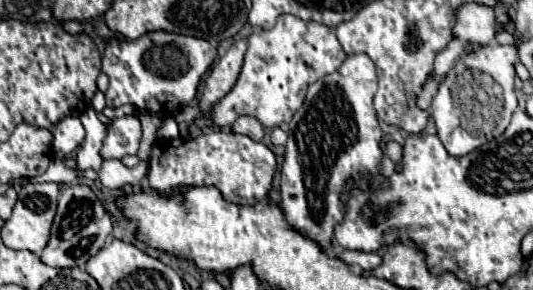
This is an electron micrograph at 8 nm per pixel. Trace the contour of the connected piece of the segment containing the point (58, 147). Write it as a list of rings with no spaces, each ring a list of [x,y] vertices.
[[[65,117],[53,127],[53,155],[63,159],[65,155],[71,155],[85,139],[85,129],[79,121],[79,117]]]

